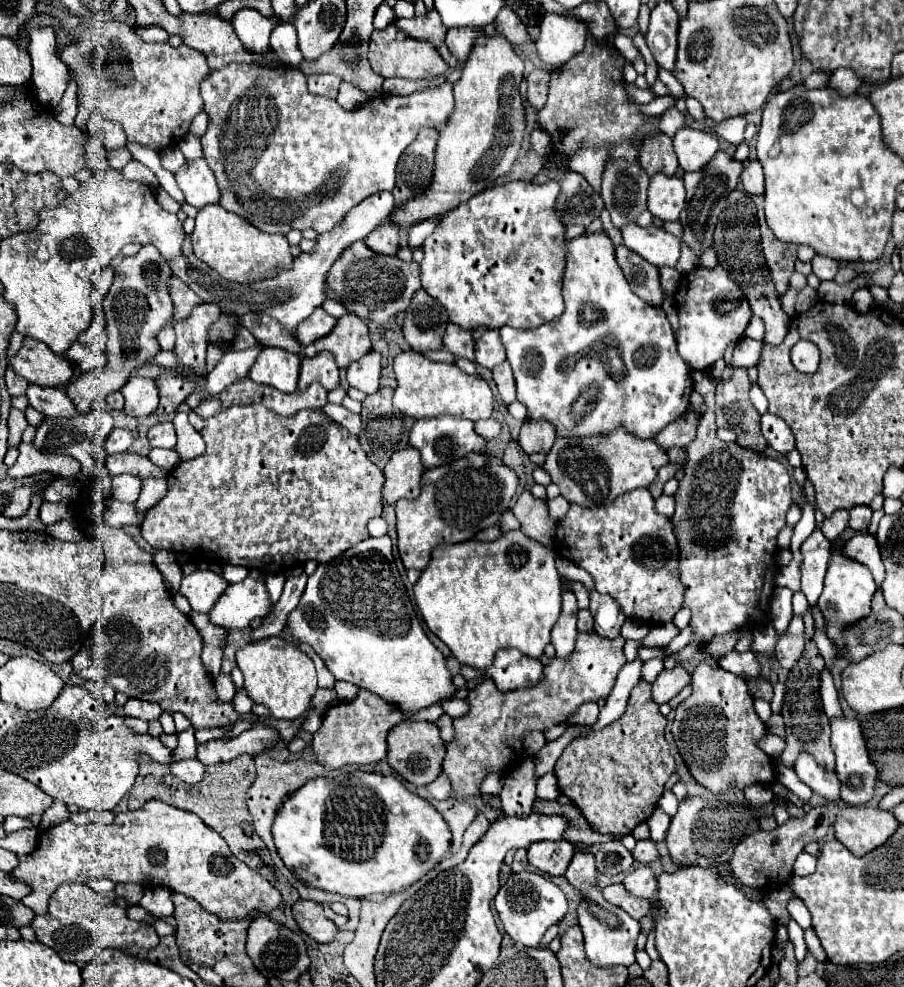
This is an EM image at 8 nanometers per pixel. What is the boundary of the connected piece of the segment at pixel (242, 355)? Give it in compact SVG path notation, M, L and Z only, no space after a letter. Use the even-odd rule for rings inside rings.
M257 343L255 347L249 347L245 351L227 351L223 359L217 363L217 367L207 375L203 391L203 401L215 397L221 393L227 385L241 379L245 373L249 373L249 367L255 363L255 357L263 351L263 345Z

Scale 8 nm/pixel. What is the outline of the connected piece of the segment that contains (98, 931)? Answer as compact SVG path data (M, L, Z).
M81 883L61 885L49 899L47 915L37 915L31 921L31 929L35 931L37 941L57 951L63 961L73 961L79 967L85 967L85 963L89 963L103 947L121 949L127 955L139 955L159 943L159 935L151 927L129 919L123 907L97 895L89 885Z

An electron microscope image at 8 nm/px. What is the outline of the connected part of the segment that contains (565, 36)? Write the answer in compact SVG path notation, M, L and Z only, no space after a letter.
M547 13L541 19L539 37L535 45L541 63L549 69L557 69L583 49L585 39L587 39L587 29L583 21Z

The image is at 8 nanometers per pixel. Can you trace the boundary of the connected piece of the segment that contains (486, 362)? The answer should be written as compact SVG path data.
M495 329L493 331L485 331L477 339L475 357L477 357L477 363L481 367L487 367L487 369L493 369L495 365L505 361L505 349L503 349L503 343L501 343L499 333Z

